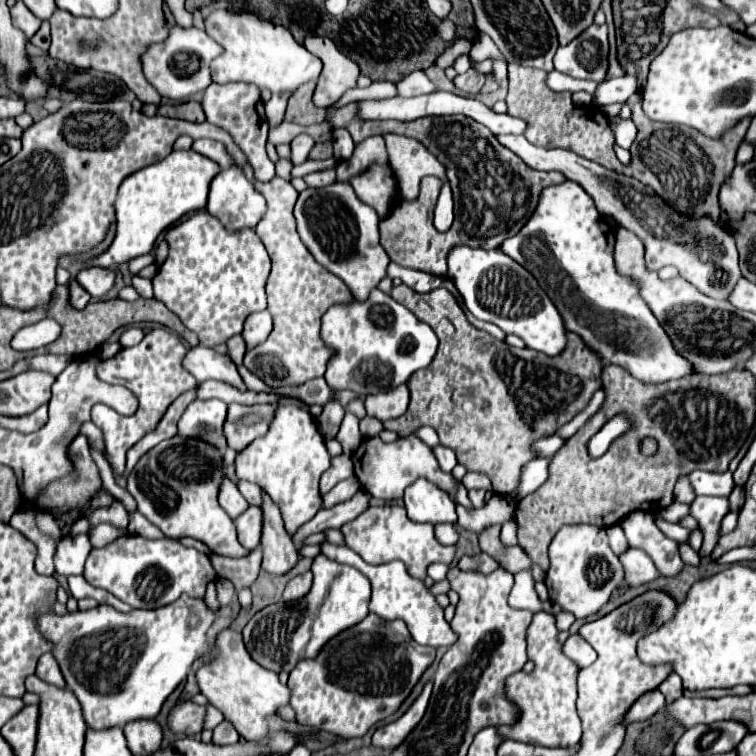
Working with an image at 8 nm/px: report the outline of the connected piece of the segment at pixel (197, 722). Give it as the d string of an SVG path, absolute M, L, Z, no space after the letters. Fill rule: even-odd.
M188 701L188 703L178 703L172 709L168 725L176 733L198 735L204 729L204 719L206 719L206 707Z

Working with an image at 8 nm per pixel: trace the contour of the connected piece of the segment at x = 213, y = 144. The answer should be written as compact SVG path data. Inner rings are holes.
M198 139L194 141L192 149L198 151L200 155L204 155L204 157L208 157L208 159L216 162L221 169L228 169L230 165L236 164L230 155L227 154L224 145L218 141L212 141L212 139Z

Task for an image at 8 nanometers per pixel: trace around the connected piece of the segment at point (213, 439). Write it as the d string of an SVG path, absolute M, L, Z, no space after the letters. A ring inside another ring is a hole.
M220 399L208 401L192 401L180 419L178 435L184 437L200 437L210 445L226 449L226 441L222 435L222 425L226 419L226 403Z

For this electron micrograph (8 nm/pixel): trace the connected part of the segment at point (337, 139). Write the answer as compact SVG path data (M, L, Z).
M346 129L333 130L333 156L338 160L349 159L354 150L354 142Z

